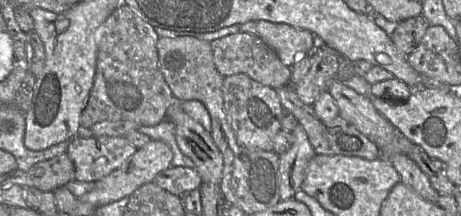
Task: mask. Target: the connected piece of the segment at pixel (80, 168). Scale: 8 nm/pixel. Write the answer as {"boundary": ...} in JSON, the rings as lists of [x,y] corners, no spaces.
{"boundary":[[[74,137],[66,154],[75,167],[75,180],[96,182],[118,169],[137,148],[125,137]]]}

